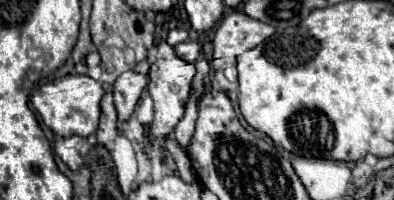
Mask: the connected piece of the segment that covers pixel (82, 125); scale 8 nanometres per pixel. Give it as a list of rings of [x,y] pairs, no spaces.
[[[66,74],[62,78],[48,80],[32,94],[32,106],[44,120],[44,124],[58,136],[88,136],[96,132],[100,120],[100,98],[104,96],[104,88],[98,80],[82,74]]]

